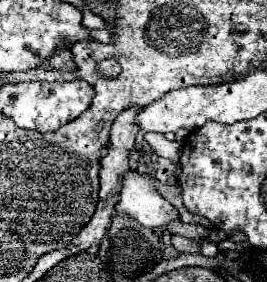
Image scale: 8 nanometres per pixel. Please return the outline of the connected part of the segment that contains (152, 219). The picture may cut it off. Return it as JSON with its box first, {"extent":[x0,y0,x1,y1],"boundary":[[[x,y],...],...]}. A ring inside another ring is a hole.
{"extent":[115,172,179,230],"boundary":[[[125,172],[123,190],[115,210],[133,216],[147,228],[167,230],[169,222],[179,220],[177,210],[153,186],[153,178],[137,172]]]}

